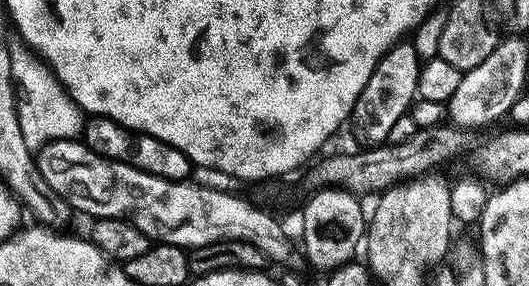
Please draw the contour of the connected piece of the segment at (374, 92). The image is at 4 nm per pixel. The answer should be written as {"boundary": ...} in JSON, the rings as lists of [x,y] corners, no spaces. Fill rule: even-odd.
{"boundary":[[[412,42],[395,44],[381,58],[374,74],[370,74],[370,82],[366,82],[362,94],[358,94],[358,102],[354,102],[354,110],[350,117],[350,128],[356,131],[361,145],[375,146],[385,143],[394,122],[410,112],[413,101],[417,99],[416,87],[421,65]]]}

